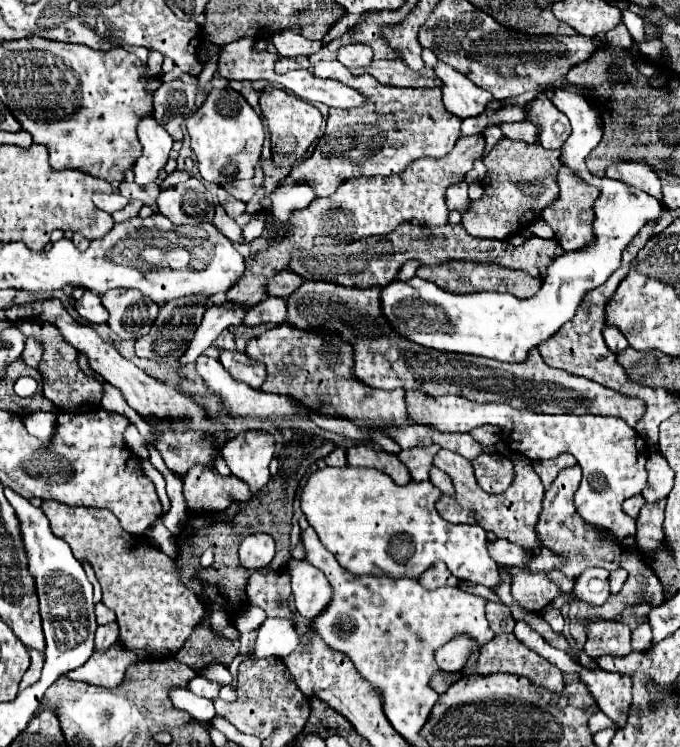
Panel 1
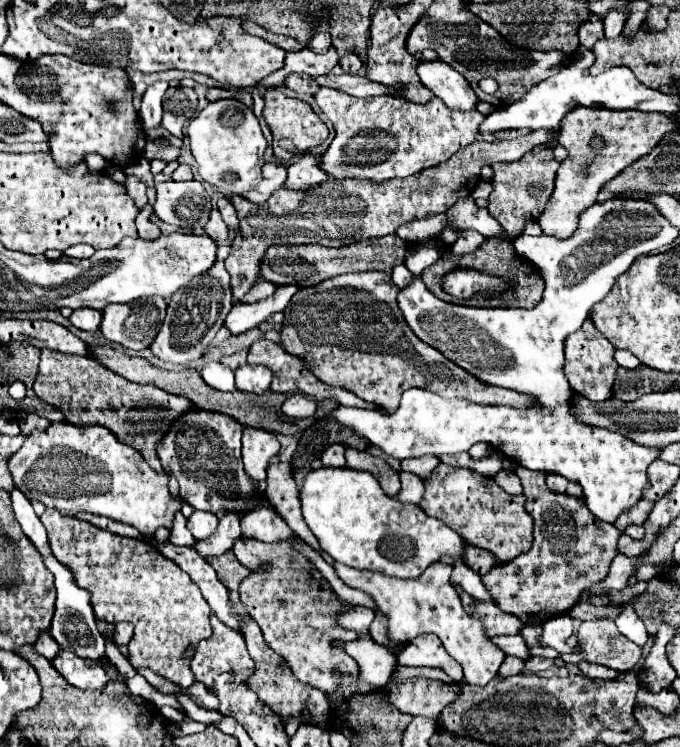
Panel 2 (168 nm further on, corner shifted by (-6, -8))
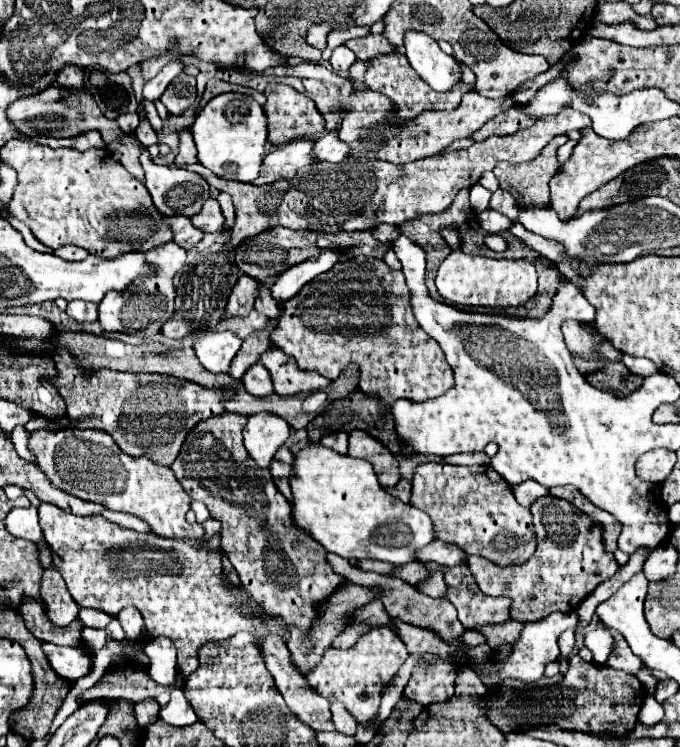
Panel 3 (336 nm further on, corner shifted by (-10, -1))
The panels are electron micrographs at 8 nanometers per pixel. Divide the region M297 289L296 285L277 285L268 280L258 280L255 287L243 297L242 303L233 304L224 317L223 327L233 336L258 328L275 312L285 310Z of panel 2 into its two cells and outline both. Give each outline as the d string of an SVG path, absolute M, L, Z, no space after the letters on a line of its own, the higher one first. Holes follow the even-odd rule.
M260 279L255 284L255 287L251 288L251 291L243 297L242 303L255 303L259 302L259 300L269 298L277 291L277 288L279 288L279 285Z
M279 285L271 297L259 300L259 302L235 302L231 311L224 317L223 327L233 336L239 336L248 330L258 328L262 323L266 323L275 312L285 310L297 289L296 285Z

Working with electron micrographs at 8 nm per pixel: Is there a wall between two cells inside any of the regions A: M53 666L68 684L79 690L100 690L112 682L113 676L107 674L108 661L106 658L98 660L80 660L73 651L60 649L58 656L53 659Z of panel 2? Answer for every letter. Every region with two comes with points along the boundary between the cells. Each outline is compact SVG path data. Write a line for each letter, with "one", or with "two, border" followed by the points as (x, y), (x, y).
A: one

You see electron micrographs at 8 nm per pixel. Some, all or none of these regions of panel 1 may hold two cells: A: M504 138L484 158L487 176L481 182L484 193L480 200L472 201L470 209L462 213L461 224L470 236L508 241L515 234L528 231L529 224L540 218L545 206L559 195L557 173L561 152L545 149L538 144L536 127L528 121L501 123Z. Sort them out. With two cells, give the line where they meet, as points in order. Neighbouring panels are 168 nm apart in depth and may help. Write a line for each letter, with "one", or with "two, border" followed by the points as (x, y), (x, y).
A: two, border (505, 137), (519, 139), (527, 143), (537, 143)

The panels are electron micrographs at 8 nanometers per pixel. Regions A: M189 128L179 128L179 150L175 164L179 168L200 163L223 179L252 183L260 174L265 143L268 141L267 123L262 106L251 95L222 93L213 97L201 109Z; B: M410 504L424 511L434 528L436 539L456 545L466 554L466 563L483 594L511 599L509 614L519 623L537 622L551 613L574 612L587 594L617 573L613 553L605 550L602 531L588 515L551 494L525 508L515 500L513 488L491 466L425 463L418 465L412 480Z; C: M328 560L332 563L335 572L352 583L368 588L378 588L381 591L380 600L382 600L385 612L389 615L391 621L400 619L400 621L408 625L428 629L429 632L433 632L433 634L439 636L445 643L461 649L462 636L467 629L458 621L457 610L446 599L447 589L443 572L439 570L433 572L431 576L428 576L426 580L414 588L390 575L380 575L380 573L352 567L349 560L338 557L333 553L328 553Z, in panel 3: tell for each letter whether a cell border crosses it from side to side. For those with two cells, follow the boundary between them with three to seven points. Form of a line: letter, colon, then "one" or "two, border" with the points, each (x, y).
A: two, border (190, 129), (195, 146), (195, 156), (198, 162)
B: two, border (530, 508), (536, 546), (528, 559), (520, 564), (503, 567), (482, 556), (466, 556)
C: two, border (415, 588), (434, 598), (445, 599)

